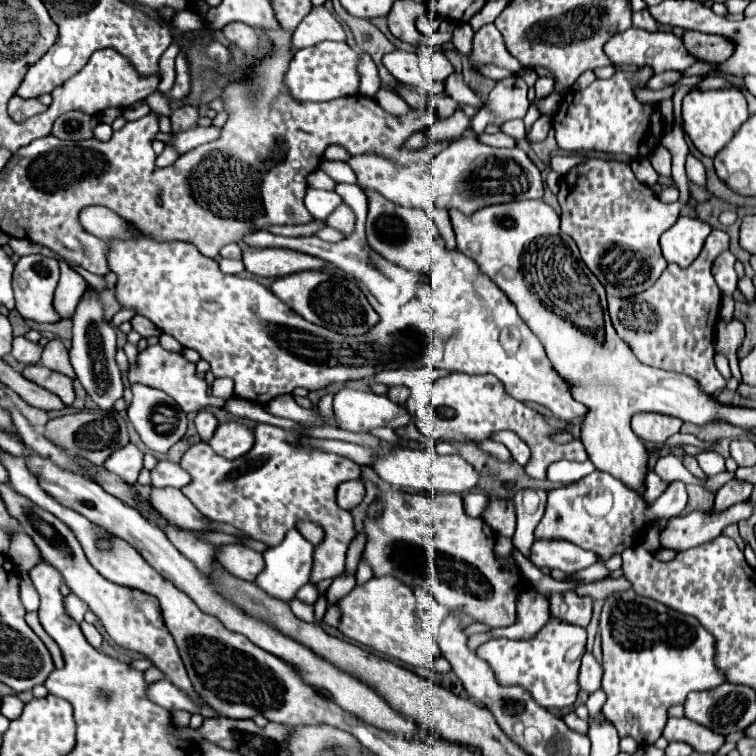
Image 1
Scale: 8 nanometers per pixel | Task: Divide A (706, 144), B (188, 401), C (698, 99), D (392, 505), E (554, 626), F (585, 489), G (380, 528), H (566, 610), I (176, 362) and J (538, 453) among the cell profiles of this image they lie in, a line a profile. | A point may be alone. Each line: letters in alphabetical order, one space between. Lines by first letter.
A C
B I
D G
E
F
H
J

